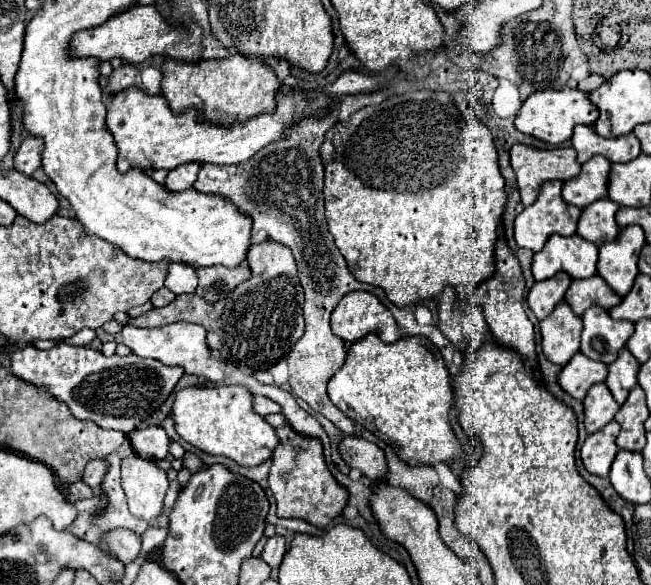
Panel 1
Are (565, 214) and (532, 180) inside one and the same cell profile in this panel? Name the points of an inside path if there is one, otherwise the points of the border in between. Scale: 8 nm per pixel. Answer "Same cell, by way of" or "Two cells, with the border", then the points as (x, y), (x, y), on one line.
Two cells, with the border (524, 207), (529, 207), (529, 205), (532, 205), (537, 200), (543, 183), (554, 180), (559, 180), (563, 182)

